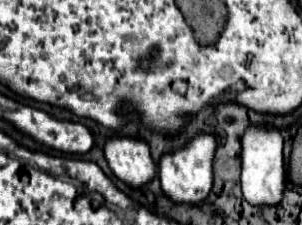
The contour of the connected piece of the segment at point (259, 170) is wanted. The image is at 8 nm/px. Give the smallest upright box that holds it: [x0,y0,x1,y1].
[241,126,285,206]

